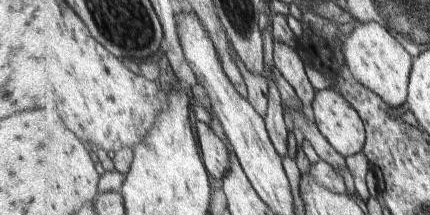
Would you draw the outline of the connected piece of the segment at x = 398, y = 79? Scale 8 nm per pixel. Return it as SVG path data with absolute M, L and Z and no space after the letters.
M377 22L360 23L346 39L343 49L345 63L354 76L371 91L379 94L393 109L402 110L409 95L413 56L392 34L392 31Z

